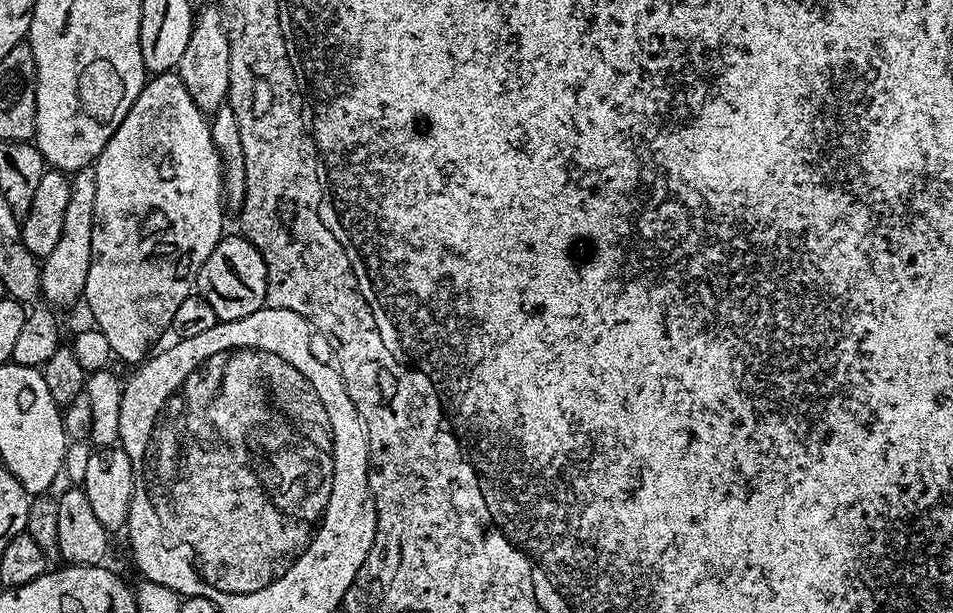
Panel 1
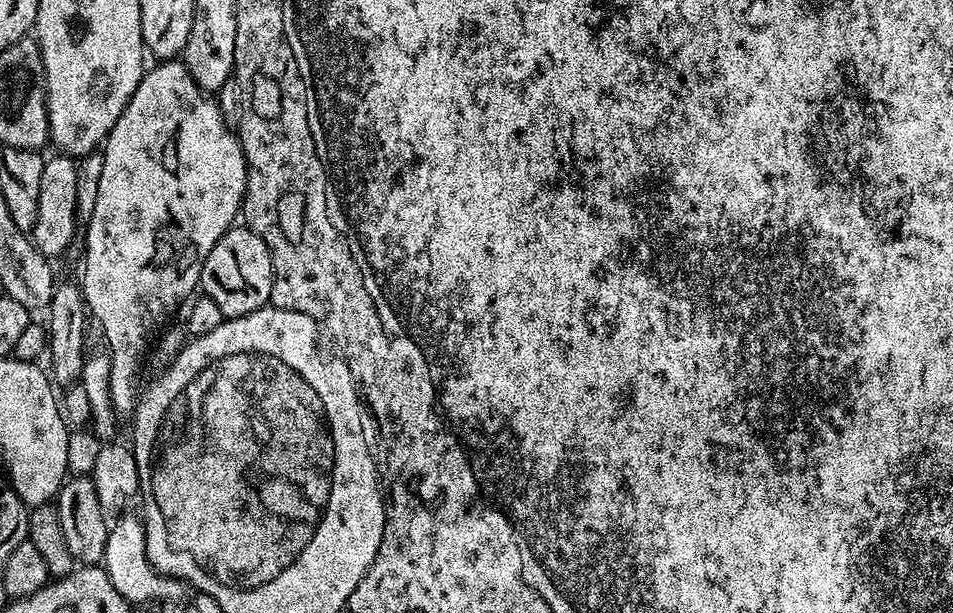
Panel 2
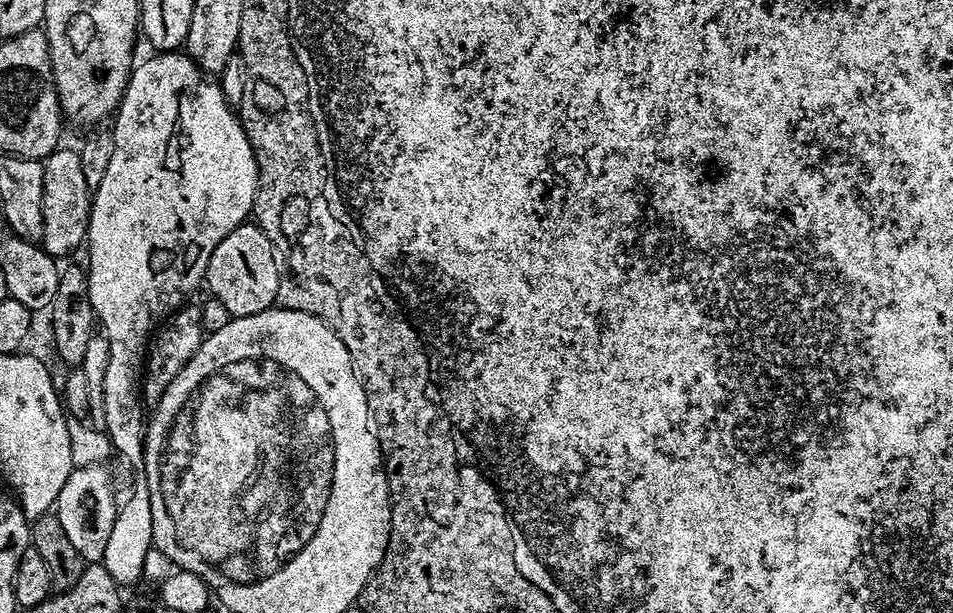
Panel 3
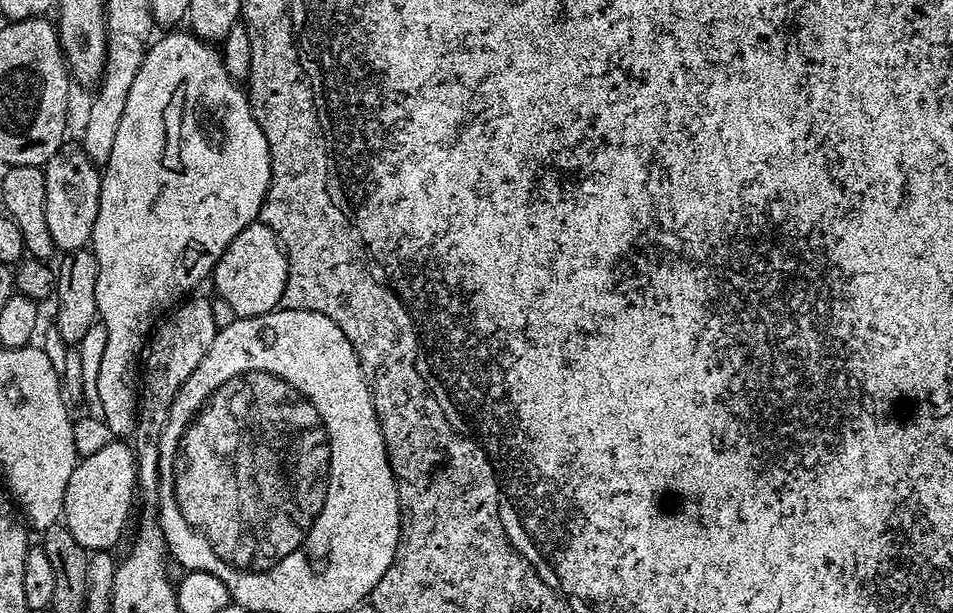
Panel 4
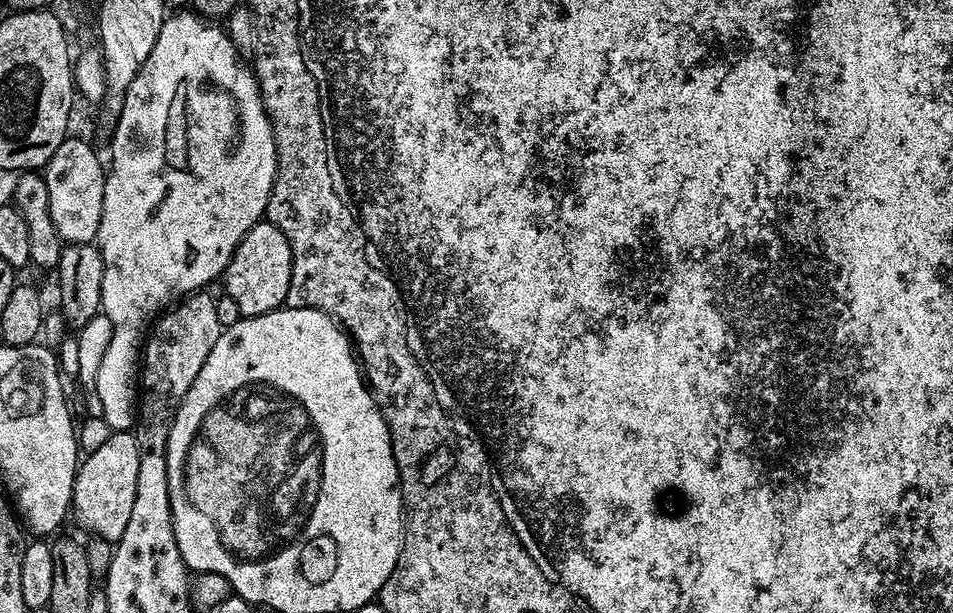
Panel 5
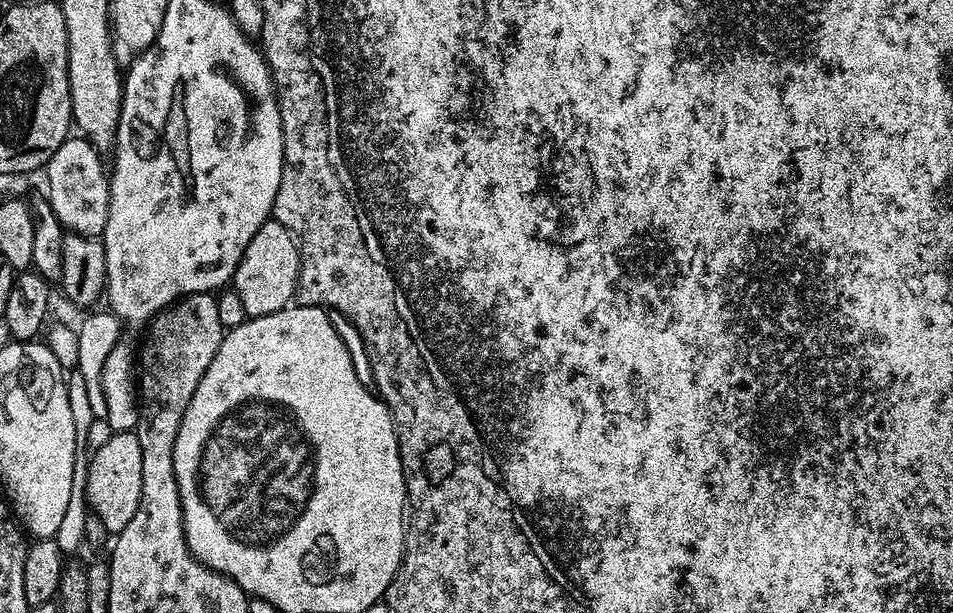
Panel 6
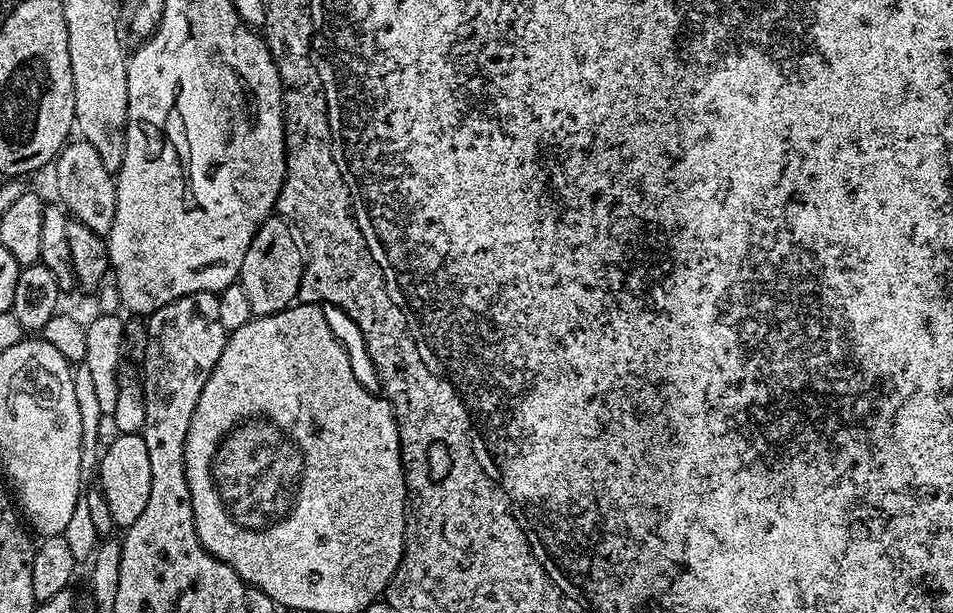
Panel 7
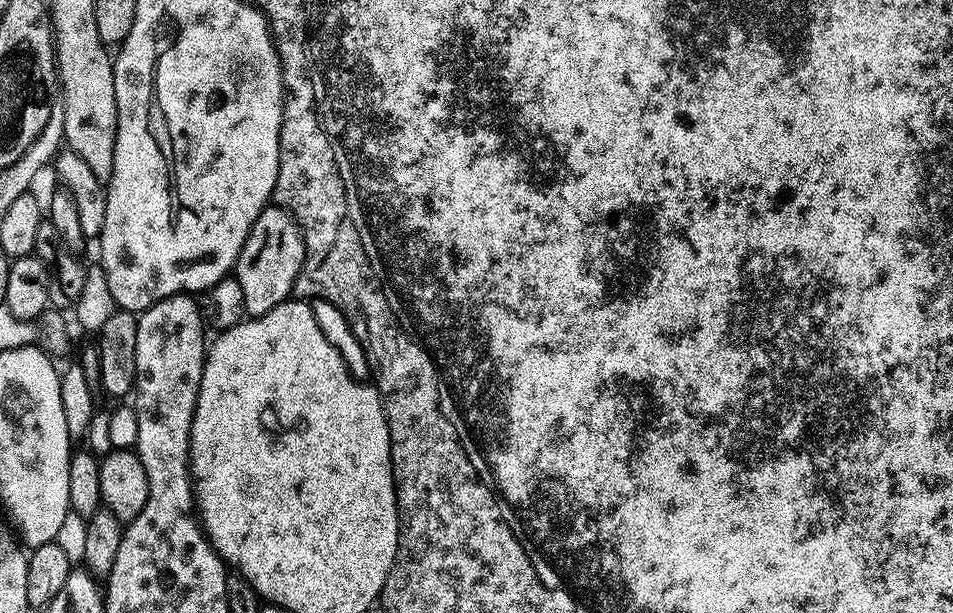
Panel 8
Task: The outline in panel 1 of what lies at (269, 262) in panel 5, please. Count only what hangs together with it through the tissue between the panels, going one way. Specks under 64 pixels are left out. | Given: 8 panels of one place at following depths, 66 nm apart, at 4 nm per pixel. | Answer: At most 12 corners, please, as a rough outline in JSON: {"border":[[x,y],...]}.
{"border":[[228,234],[196,275],[217,321],[265,307],[268,271],[243,235]]}

